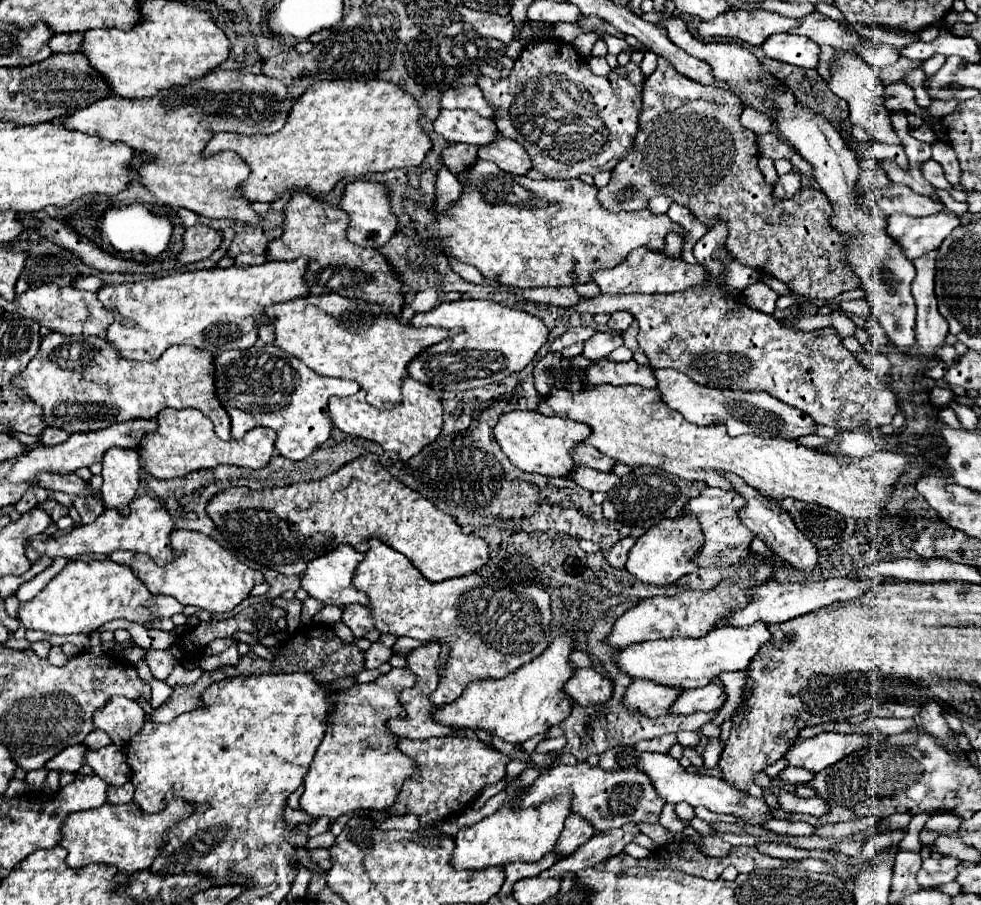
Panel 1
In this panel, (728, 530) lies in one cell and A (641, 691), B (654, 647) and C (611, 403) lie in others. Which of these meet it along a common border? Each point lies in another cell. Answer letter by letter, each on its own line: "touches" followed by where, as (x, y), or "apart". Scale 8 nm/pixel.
A: apart
B: apart
C: touches (720, 487)

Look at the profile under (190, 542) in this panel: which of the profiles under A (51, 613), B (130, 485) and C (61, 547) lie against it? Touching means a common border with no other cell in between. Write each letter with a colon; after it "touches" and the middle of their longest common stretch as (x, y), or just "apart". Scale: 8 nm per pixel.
A: touches (143, 582)
B: apart
C: touches (149, 555)

